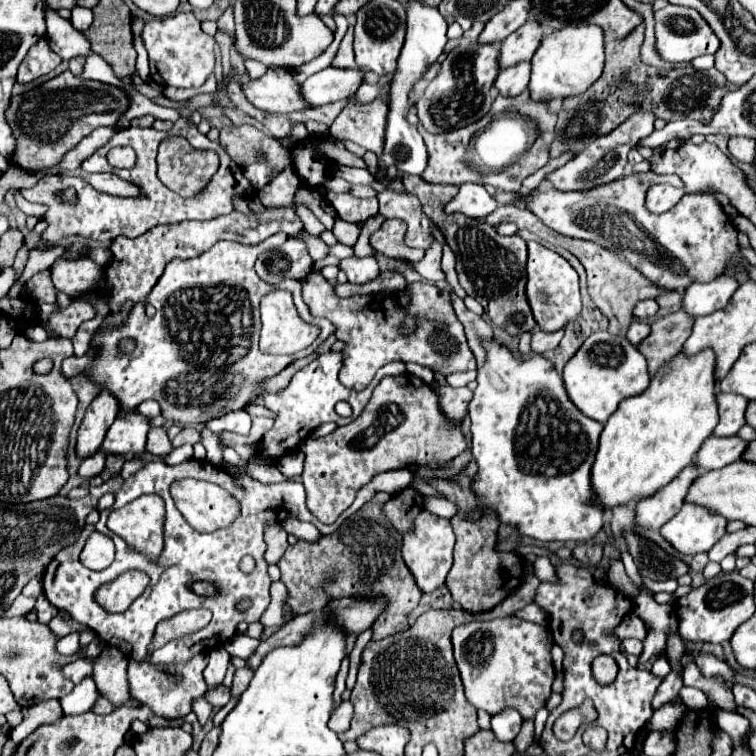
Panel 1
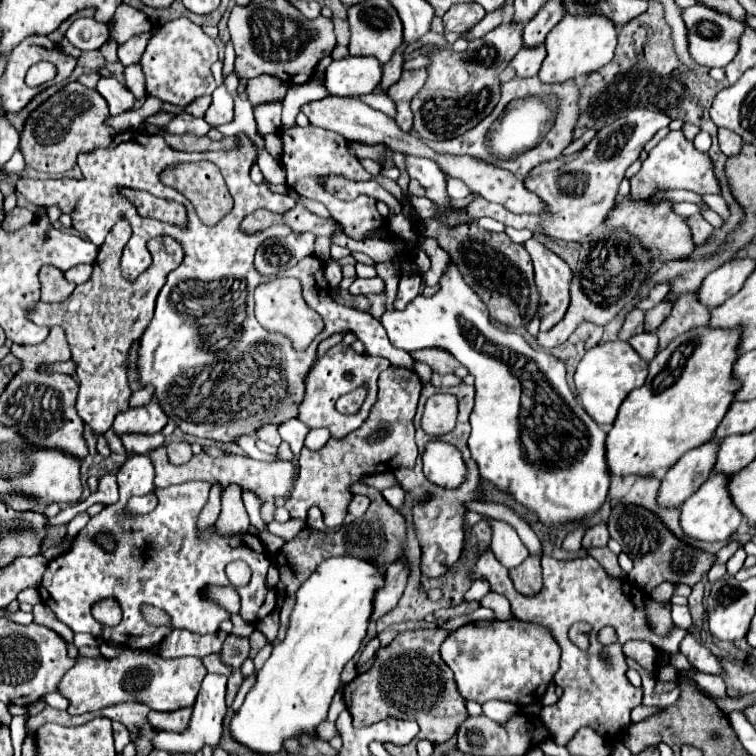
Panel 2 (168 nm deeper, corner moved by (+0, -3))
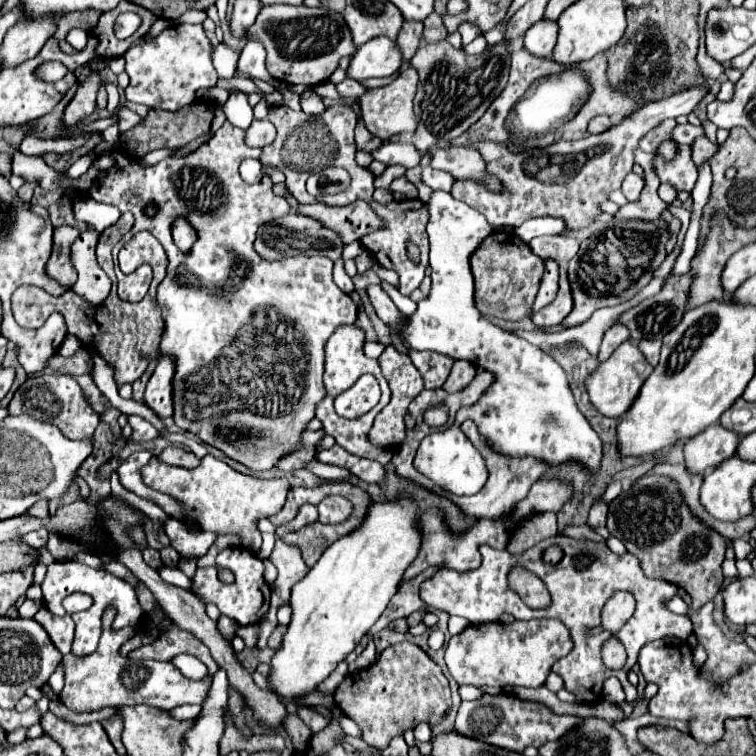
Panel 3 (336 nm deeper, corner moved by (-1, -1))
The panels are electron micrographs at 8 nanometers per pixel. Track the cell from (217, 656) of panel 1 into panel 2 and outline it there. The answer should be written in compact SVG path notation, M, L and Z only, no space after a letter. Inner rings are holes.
M207 674L199 696L195 700L193 706L193 714L191 720L187 724L187 728L183 732L157 732L152 743L154 748L161 748L161 750L171 750L171 752L185 752L185 754L197 754L199 750L203 750L203 746L211 746L217 748L221 734L223 734L223 720L227 714L227 704L225 704L225 686L227 686L227 678L219 676L219 674Z

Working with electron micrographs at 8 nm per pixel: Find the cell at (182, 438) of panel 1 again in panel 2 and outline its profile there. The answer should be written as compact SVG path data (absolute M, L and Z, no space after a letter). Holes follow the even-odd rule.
M173 442L173 444L167 446L167 456L169 456L171 464L185 464L193 456L191 444L187 444L187 442Z

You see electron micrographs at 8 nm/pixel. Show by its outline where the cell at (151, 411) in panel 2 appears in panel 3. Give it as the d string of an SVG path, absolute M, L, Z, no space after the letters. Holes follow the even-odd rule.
M160 358L144 392L144 404L162 420L172 416L172 358Z

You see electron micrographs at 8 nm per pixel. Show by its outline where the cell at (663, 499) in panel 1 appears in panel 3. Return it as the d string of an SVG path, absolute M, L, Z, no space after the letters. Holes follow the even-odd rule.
M720 424L696 434L684 446L686 470L690 474L702 474L706 468L716 468L720 462L732 458L740 438Z

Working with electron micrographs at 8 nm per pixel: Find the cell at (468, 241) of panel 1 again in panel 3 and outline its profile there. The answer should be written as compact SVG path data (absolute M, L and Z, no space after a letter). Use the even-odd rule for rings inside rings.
M496 230L484 238L482 246L470 258L474 282L476 282L476 306L484 316L496 316L502 320L522 320L530 314L538 286L544 274L544 262L532 254L514 232Z

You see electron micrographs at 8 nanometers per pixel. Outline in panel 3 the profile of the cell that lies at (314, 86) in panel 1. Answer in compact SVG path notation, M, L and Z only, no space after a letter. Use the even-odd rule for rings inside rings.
M376 38L356 50L356 54L350 58L346 74L348 78L362 82L372 76L390 76L400 68L400 64L402 58L396 42L390 42L388 38Z

